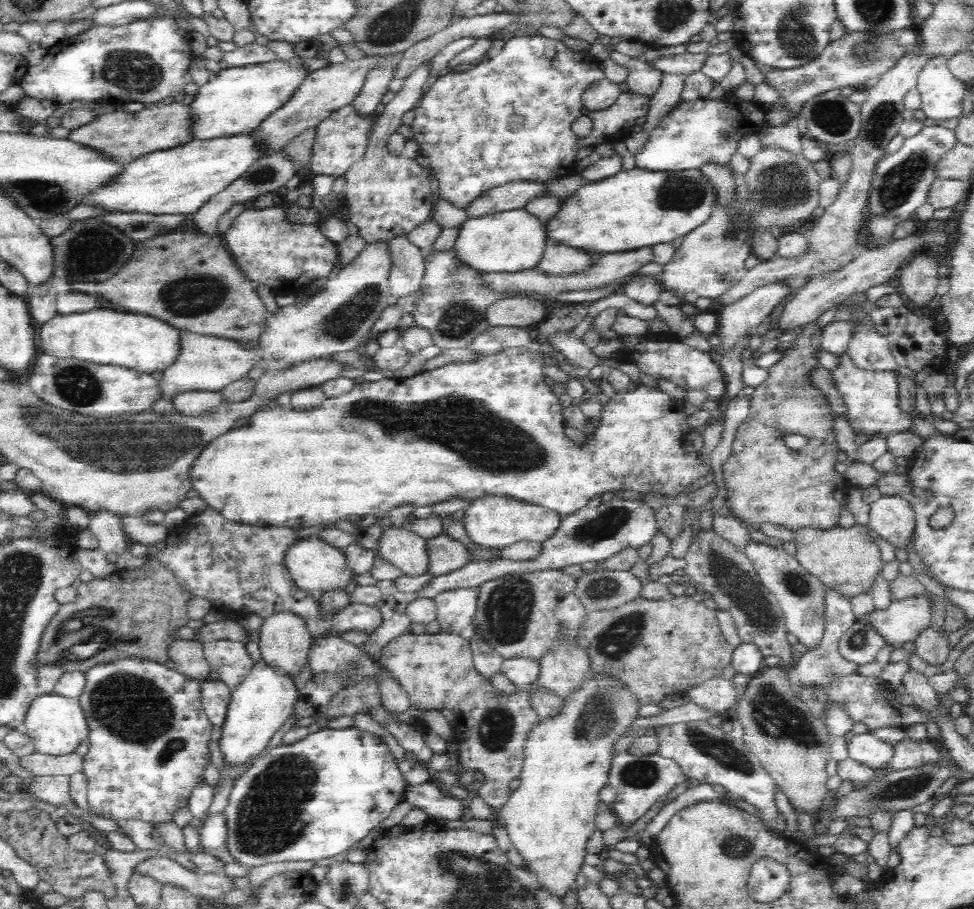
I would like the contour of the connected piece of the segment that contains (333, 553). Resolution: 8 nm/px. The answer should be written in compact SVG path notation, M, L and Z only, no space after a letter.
M305 532L288 549L284 556L284 565L298 590L312 595L318 602L330 590L344 590L348 586L348 582L356 576L345 563L343 551L322 542L313 532Z

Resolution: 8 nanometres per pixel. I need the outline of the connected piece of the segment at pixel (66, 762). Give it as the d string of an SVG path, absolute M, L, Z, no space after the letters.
M34 752L21 756L19 763L34 776L66 776L84 770L84 757L80 754L66 754L62 756L48 756Z

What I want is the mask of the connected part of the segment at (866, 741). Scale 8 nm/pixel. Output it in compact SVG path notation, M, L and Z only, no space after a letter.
M870 732L850 735L848 742L849 758L862 766L874 770L890 770L890 760L894 757L894 747Z

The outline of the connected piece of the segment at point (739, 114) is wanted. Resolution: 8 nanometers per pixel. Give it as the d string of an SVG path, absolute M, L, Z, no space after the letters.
M726 92L721 99L698 99L693 101L681 101L670 114L666 114L658 126L650 132L650 138L646 141L640 154L635 156L635 166L641 169L659 171L679 171L698 169L708 162L715 162L722 166L729 166L732 156L737 154L736 148L744 136L760 133L766 124L766 108L759 106L752 100L741 100L734 92Z

